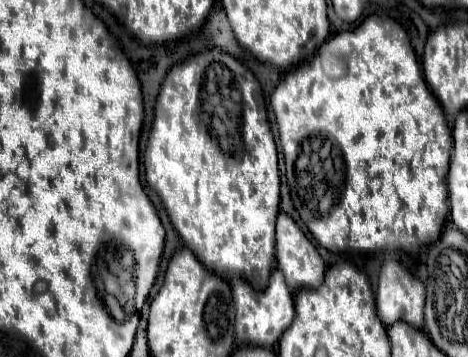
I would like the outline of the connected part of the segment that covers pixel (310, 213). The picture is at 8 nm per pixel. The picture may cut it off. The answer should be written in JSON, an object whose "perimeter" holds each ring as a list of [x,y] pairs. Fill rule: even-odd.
{"perimeter":[[[368,16],[356,30],[338,32],[332,34],[314,54],[310,62],[304,62],[300,66],[290,70],[276,86],[272,94],[272,108],[278,122],[278,134],[284,148],[284,160],[286,160],[286,178],[292,194],[292,202],[302,218],[302,222],[308,226],[312,236],[318,240],[320,246],[324,246],[330,252],[344,252],[348,248],[356,250],[406,250],[410,254],[416,254],[426,244],[432,244],[442,230],[442,224],[448,214],[448,190],[446,190],[446,177],[448,174],[448,158],[452,152],[452,134],[446,124],[442,106],[436,102],[436,96],[428,90],[428,84],[424,82],[422,70],[418,66],[414,48],[410,44],[410,38],[406,30],[388,16]]]}

